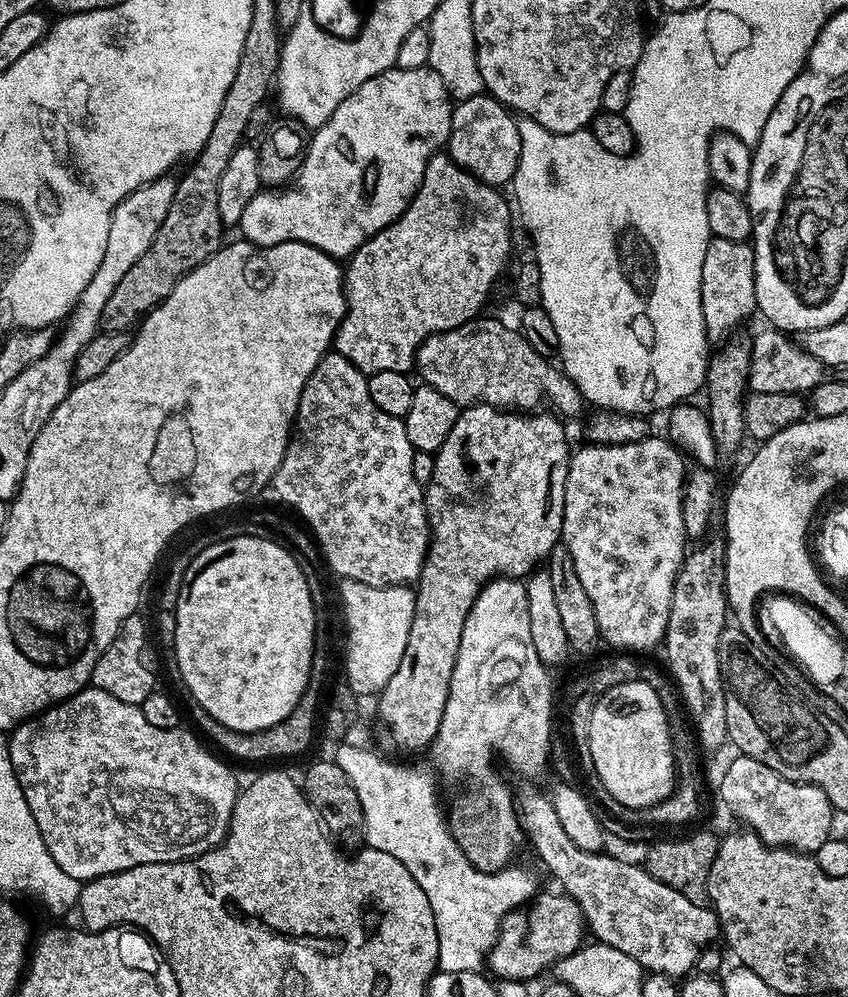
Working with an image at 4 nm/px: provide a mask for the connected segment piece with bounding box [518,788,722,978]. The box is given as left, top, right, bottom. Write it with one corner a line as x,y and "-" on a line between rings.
536,788
518,792
518,815
537,858
561,884
563,895
578,902
587,931
591,935
593,932
599,943
630,954
649,973
687,977
695,969
700,952
721,935
720,922
711,907
694,906
690,898
666,886
666,882
658,882
643,866
621,863
616,857
574,846
545,793
543,796

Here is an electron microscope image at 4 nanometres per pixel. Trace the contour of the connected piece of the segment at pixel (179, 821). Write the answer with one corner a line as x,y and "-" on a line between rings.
85,686
82,691
53,704
51,708
44,709
11,729
8,736
8,757
30,806
30,814
34,814
34,822
38,822
38,830
42,834
42,842
46,842
46,850
50,850
50,858
54,858
54,862
58,862
58,866
62,866
62,870
66,870
70,878
87,882
143,864
189,860
192,856
201,856
204,852
217,848
223,842
228,835
228,824
232,821
232,811
238,795
236,776
219,760
219,755
211,756
190,733
184,731
183,727
158,730
158,726
150,726
150,722
146,722
146,714
142,714
139,706
118,702
114,694
106,694
106,690
91,686

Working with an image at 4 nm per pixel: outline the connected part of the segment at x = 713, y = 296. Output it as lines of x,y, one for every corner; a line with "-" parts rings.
713,236
702,261
702,318
709,345
719,346
737,331
736,328
756,307
756,253
751,243
734,242

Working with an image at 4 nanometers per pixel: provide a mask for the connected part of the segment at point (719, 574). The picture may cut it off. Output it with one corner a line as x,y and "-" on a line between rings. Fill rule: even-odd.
712,539
697,543
693,547
696,549
693,552
691,549
685,555
674,582
674,598
670,598
670,622
662,641
664,656
668,659
667,671
678,689
679,699
684,699
696,723
695,739
701,749
720,748
728,740
724,679
720,673
718,650
718,642
730,620
728,593
724,590
725,541

